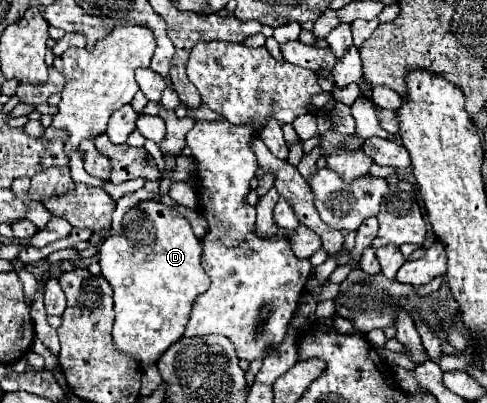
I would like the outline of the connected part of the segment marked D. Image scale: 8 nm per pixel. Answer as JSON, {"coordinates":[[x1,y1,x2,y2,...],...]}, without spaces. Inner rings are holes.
{"coordinates":[[157,200,139,202,123,216,121,226,123,226,121,234,105,238,103,244,99,246,101,276,111,284,115,300,113,340,121,352,149,366,159,360,165,348,169,348,183,336,193,300,209,288,209,276,201,266,201,252,203,252,201,240,193,234,187,218,175,212,171,206,165,206]]}

